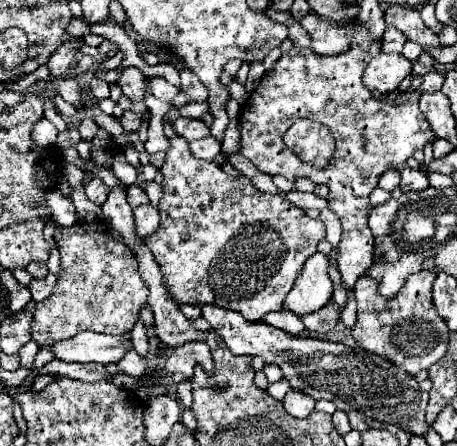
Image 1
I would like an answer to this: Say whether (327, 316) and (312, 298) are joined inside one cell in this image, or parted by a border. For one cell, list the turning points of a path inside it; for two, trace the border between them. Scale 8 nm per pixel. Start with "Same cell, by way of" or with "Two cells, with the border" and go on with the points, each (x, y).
Two cells, with the border (300, 316), (319, 311), (320, 309), (322, 309), (322, 307), (325, 307), (327, 305)

